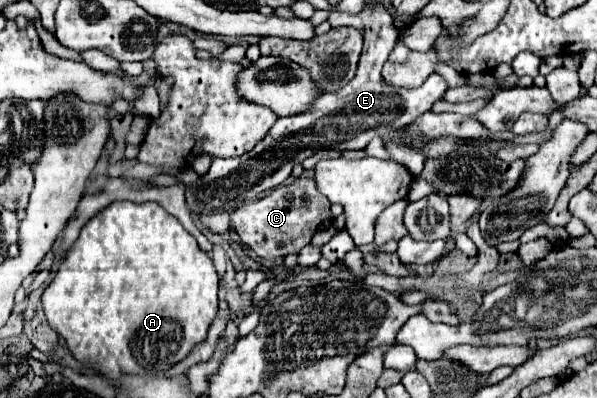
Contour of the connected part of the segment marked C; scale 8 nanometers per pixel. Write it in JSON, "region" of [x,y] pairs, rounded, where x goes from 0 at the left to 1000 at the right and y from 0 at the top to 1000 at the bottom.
{"region":[[[496,447],[486,462],[462,467],[436,503],[419,503],[389,533],[389,573],[402,603],[442,653],[466,653],[492,628],[506,628],[533,578],[556,568],[553,508],[536,487],[519,447]]]}

